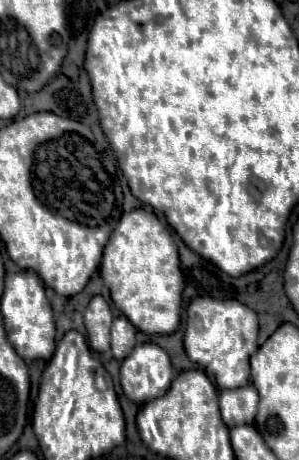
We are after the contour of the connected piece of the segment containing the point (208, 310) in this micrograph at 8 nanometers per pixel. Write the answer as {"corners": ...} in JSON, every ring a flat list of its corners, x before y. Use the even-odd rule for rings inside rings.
{"corners":[[193,297,187,307,187,329,183,337,189,359,215,379,219,389,245,387,249,383,249,357,257,351,257,313,237,299]]}

